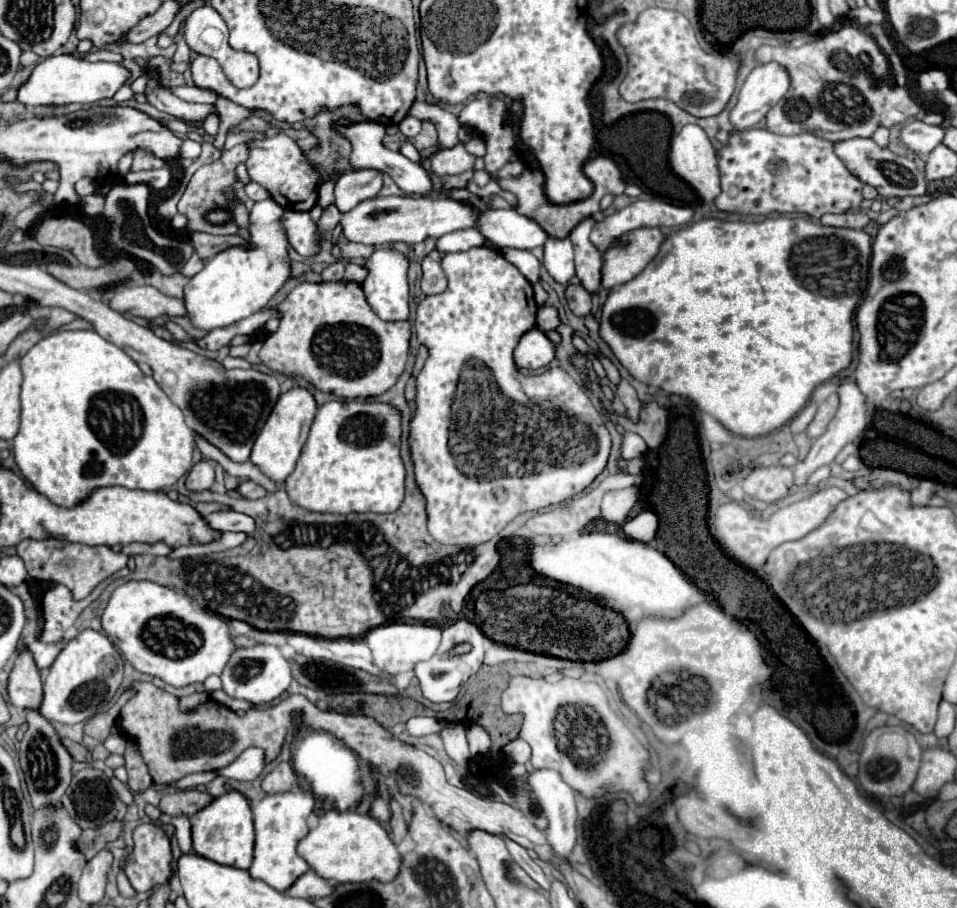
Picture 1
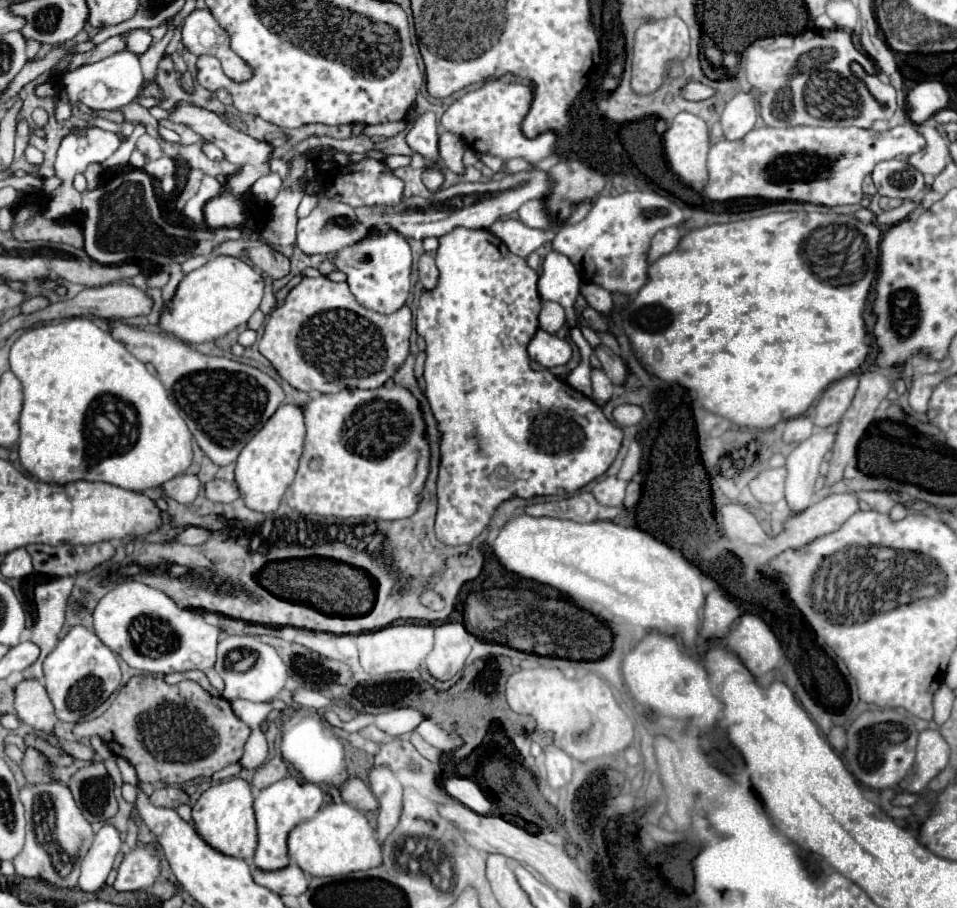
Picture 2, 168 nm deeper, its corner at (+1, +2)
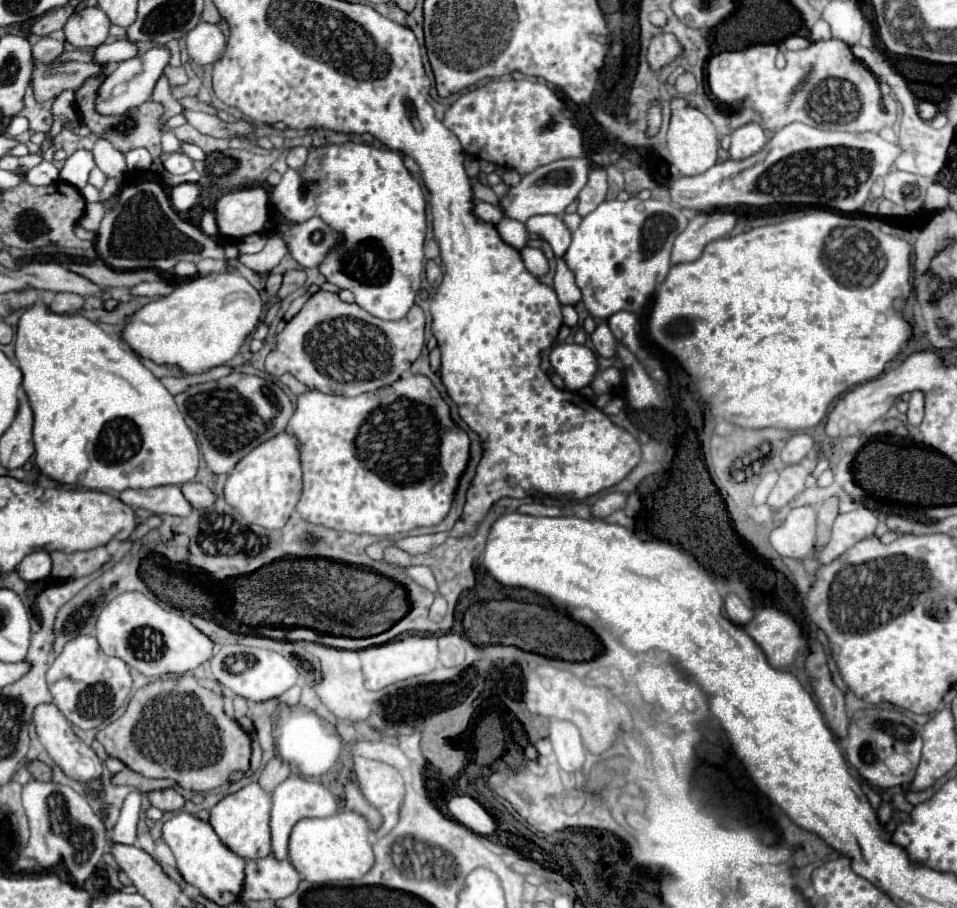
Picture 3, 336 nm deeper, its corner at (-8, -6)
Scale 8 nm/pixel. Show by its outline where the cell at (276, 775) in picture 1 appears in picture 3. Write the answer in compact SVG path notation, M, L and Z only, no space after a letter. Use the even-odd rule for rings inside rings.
M275 756L275 758L269 760L269 762L265 764L265 768L261 770L259 786L263 786L263 790L267 790L267 792L273 792L275 786L279 786L279 782L283 782L289 774L291 774L289 764L283 762L279 756Z

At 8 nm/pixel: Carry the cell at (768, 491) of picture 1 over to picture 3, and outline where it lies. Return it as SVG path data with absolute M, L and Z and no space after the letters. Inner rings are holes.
M801 464L781 470L779 480L767 498L767 504L775 508L787 506L805 488L805 478L807 478L807 470Z

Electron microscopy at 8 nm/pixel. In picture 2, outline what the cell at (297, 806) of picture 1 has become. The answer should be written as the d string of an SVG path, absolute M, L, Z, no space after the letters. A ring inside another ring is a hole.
M286 776L272 786L260 790L254 800L254 812L256 812L256 824L258 824L258 848L254 854L254 866L266 872L282 870L288 866L288 834L302 822L308 822L314 818L314 814L320 810L324 800L324 792L318 784L304 782L296 776Z

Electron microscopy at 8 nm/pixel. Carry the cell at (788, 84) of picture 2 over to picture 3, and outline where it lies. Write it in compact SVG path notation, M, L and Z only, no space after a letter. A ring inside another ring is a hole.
M819 40L819 42L813 42L811 46L807 46L805 50L799 50L799 52L791 52L791 50L785 50L783 52L785 58L787 58L787 66L785 68L777 68L775 66L775 56L777 56L777 46L775 44L755 44L755 46L749 46L745 50L737 50L737 52L721 52L717 56L713 56L707 64L707 82L709 82L709 90L711 94L721 102L721 104L733 104L737 98L737 102L745 102L747 106L751 106L761 118L763 118L763 124L767 130L771 132L777 132L781 130L783 126L791 124L791 122L803 122L807 126L815 126L815 128L823 128L823 130L843 130L843 132L879 132L881 128L887 126L889 122L889 116L887 116L887 110L883 106L883 94L879 90L879 82L877 78L851 54L851 48L845 44L845 42L839 42L839 40Z

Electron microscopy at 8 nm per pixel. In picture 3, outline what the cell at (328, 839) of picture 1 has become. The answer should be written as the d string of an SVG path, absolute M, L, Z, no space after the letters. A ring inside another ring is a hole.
M339 812L327 818L303 818L289 836L289 860L307 882L333 882L361 878L371 870L375 856L369 844L369 824L357 812Z

